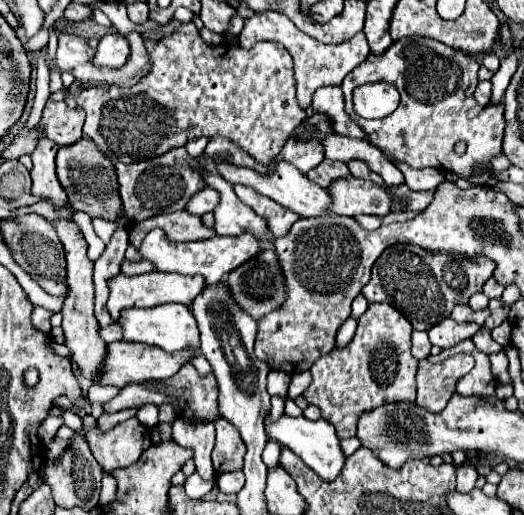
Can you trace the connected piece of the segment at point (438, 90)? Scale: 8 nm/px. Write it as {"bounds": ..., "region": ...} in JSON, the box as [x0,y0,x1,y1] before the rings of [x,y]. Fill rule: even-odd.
{"bounds":[340,36,506,176],"region":[[[410,36],[396,40],[382,56],[370,54],[344,78],[340,87],[348,116],[368,134],[368,142],[382,148],[388,158],[406,162],[412,168],[442,168],[444,172],[470,176],[476,164],[490,164],[490,160],[502,152],[502,134],[506,126],[503,104],[478,106],[474,100],[478,68],[480,62],[462,50],[432,38]],[[369,82],[394,82],[402,94],[398,110],[388,118],[364,120],[354,112],[354,89]],[[458,142],[466,142],[464,154],[454,152]]]}

